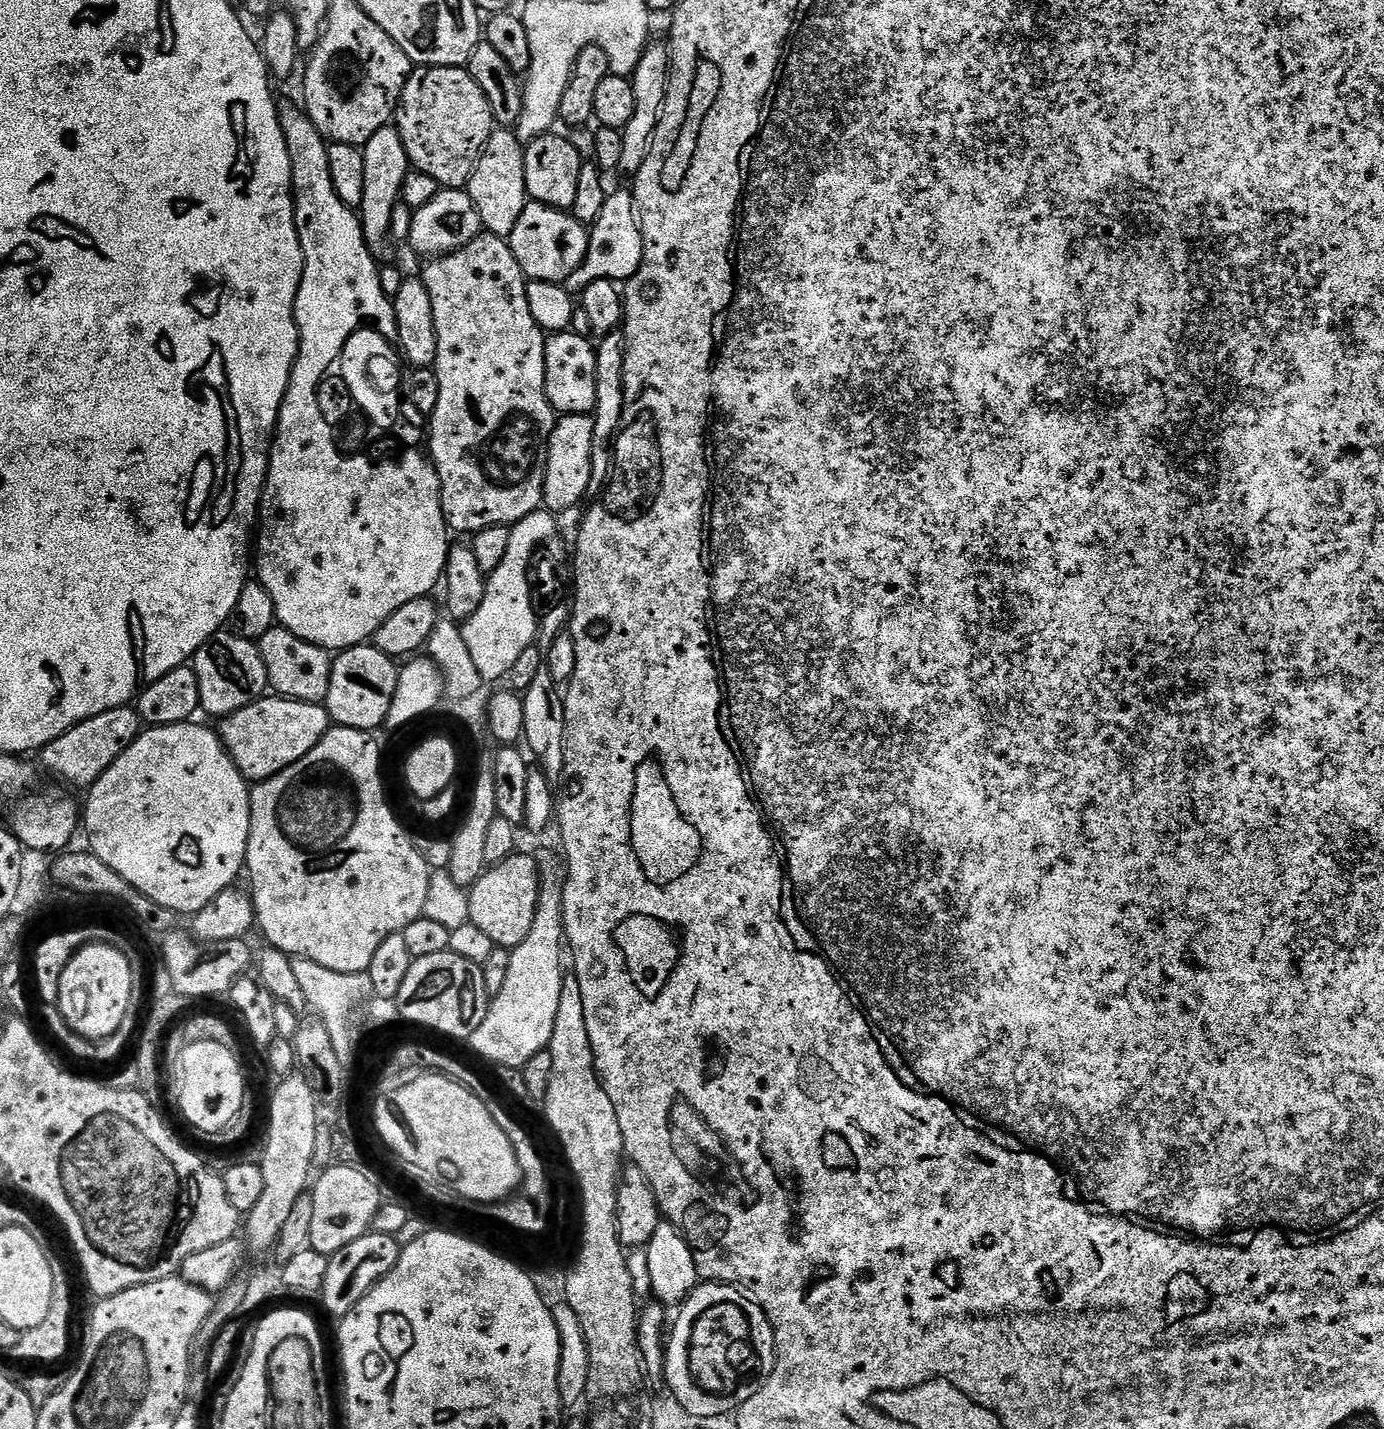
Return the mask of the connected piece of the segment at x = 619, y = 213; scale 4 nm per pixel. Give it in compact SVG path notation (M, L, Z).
M612 192L606 196L602 212L590 225L586 258L580 263L578 270L570 274L566 287L569 292L580 294L586 286L590 286L590 282L627 282L640 268L643 253L644 239L633 193Z

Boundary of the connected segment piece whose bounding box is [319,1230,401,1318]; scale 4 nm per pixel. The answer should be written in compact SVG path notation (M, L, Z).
M368 1231L362 1238L354 1238L350 1246L342 1246L332 1256L328 1257L326 1270L326 1286L322 1286L319 1299L324 1300L324 1308L335 1318L343 1318L351 1314L354 1306L366 1298L366 1294L380 1281L394 1266L400 1257L400 1244L395 1235Z

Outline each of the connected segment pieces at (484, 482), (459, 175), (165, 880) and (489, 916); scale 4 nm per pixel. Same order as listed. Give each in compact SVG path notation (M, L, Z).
M481 234L456 252L446 256L438 256L427 261L422 273L426 286L426 294L430 294L430 306L434 306L434 330L438 338L438 354L434 371L438 378L438 406L434 406L434 414L430 417L432 424L432 452L430 459L435 465L440 479L440 505L444 511L444 520L453 533L468 532L475 534L490 526L511 526L517 524L526 514L541 511L544 503L544 475L548 461L548 443L556 425L558 414L550 406L546 398L546 358L544 357L544 342L546 333L534 322L534 314L530 314L530 302L526 302L528 284L524 271L512 253L512 247L502 236Z
M420 66L413 70L400 95L394 126L400 132L402 146L406 146L409 165L415 171L430 174L444 190L460 190L467 185L494 131L490 102L464 66Z
M189 722L161 728L149 727L147 730L141 731L140 737L120 755L118 762L114 762L114 766L110 766L110 770L106 770L106 774L102 774L96 779L95 784L87 793L87 796L89 795L88 809L85 812L83 809L82 812L82 828L83 831L84 828L88 831L87 847L91 852L98 858L102 858L102 862L106 862L106 866L110 866L110 870L121 875L130 886L136 887L146 898L152 899L159 906L168 907L177 914L183 914L183 912L194 914L198 910L202 910L202 906L206 906L206 902L218 898L218 894L222 894L222 890L233 887L239 881L236 880L239 876L241 879L246 868L248 839L250 838L252 797L249 781L244 779L238 766L230 758L219 735L213 729L211 732L206 725L196 723Z
M532 854L507 856L502 862L485 867L484 873L468 889L470 923L483 930L498 948L513 950L530 933L539 900L539 866Z

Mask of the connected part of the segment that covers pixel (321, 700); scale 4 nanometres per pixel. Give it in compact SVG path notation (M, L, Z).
M279 626L266 630L258 642L262 662L266 662L268 687L275 695L286 700L324 704L330 690L330 674L333 657L328 649L319 648L298 634L290 634L290 630Z

